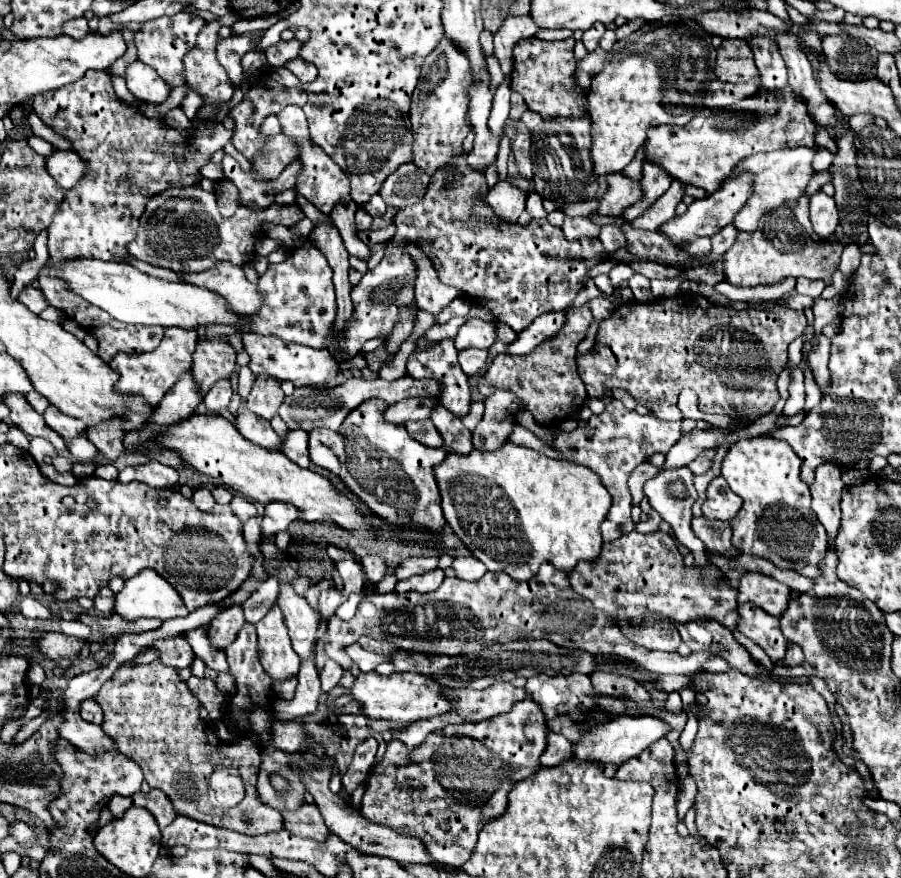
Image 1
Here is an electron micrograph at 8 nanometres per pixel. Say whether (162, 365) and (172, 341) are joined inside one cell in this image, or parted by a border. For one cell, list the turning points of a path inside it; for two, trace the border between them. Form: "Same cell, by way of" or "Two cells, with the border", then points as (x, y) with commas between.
Same cell, by way of (165, 353)

